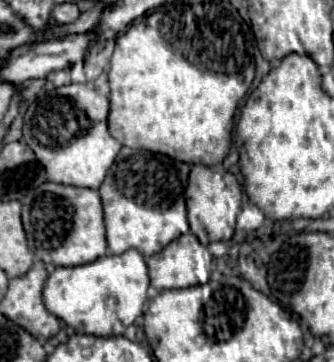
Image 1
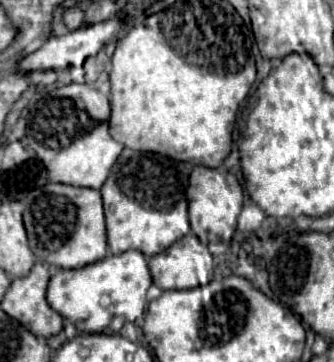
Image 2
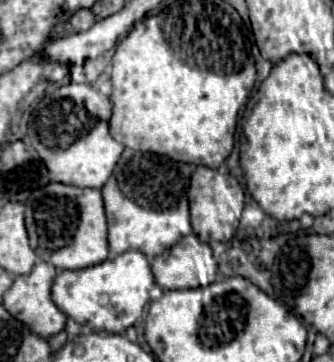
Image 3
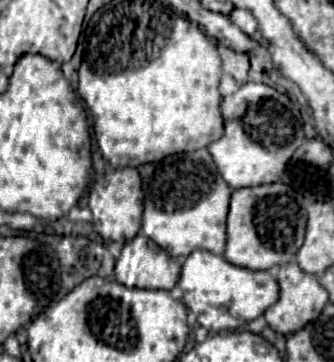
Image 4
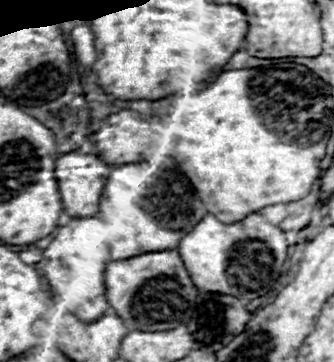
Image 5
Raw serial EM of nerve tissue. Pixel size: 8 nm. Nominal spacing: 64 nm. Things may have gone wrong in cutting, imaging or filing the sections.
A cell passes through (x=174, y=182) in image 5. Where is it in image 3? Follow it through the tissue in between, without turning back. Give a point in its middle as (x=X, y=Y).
(x=147, y=200)

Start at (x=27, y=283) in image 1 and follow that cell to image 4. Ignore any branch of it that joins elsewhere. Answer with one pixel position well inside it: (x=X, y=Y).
(x=300, y=298)

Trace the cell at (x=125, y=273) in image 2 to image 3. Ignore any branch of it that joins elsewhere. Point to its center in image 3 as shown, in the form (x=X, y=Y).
(x=109, y=297)

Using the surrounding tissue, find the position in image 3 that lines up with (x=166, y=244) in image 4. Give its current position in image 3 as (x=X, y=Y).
(x=167, y=244)

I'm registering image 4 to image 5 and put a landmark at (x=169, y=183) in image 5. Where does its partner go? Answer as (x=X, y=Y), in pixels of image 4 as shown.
(x=166, y=176)

